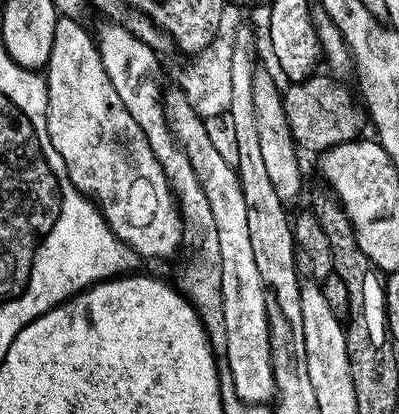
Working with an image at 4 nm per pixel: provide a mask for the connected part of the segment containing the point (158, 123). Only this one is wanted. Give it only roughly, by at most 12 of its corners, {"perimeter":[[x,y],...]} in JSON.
{"perimeter":[[116,22],[96,37],[115,94],[177,199],[176,287],[225,351],[219,233],[157,85],[158,53]]}

